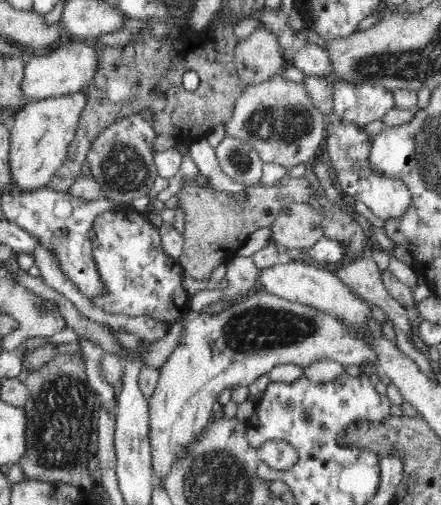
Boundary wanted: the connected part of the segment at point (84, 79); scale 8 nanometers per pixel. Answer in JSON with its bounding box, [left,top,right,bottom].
[20,40,96,101]

